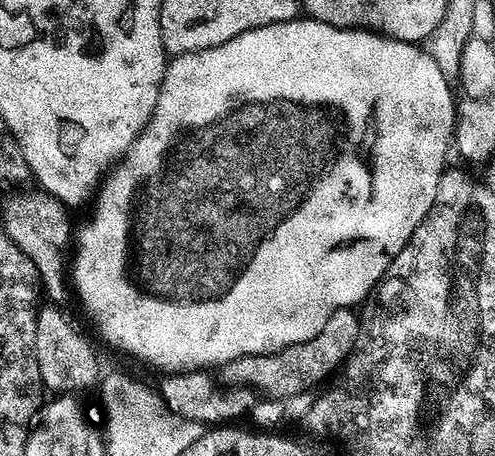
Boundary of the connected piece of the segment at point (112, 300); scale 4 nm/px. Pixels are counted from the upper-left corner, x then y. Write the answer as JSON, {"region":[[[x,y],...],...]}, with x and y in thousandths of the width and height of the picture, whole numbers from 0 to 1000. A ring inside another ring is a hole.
{"region":[[[622,39],[582,44],[547,57],[523,57],[515,66],[499,66],[491,75],[467,83],[467,92],[451,92],[442,101],[426,101],[418,110],[372,114],[368,123],[349,123],[333,143],[321,215],[313,224],[313,241],[305,250],[305,259],[204,395],[192,421],[196,441],[188,447],[188,476],[156,509],[156,555],[149,561],[145,555],[143,561],[143,632],[145,638],[147,632],[156,638],[156,649],[164,656],[166,680],[180,691],[180,702],[196,717],[198,732],[224,761],[238,763],[240,770],[255,772],[257,779],[271,781],[273,787],[287,789],[289,796],[333,816],[325,820],[380,820],[400,811],[430,811],[475,785],[568,772],[604,750],[620,750],[628,741],[636,741],[653,724],[661,697],[669,697],[669,689],[677,689],[677,680],[721,671],[721,664],[743,640],[747,647],[760,634],[778,605],[778,594],[786,590],[790,575],[806,557],[806,548],[814,548],[814,539],[822,539],[830,513],[838,513],[846,487],[855,487],[855,478],[871,461],[871,452],[879,443],[879,417],[887,417],[891,386],[903,366],[899,349],[907,342],[907,320],[911,329],[911,318],[919,307],[925,239],[919,235],[919,217],[915,219],[915,202],[907,195],[907,184],[911,184],[909,169],[899,167],[895,154],[887,154],[887,145],[857,103],[824,96],[812,88],[790,88],[784,79],[764,79],[758,70],[661,57],[653,48]]]}

